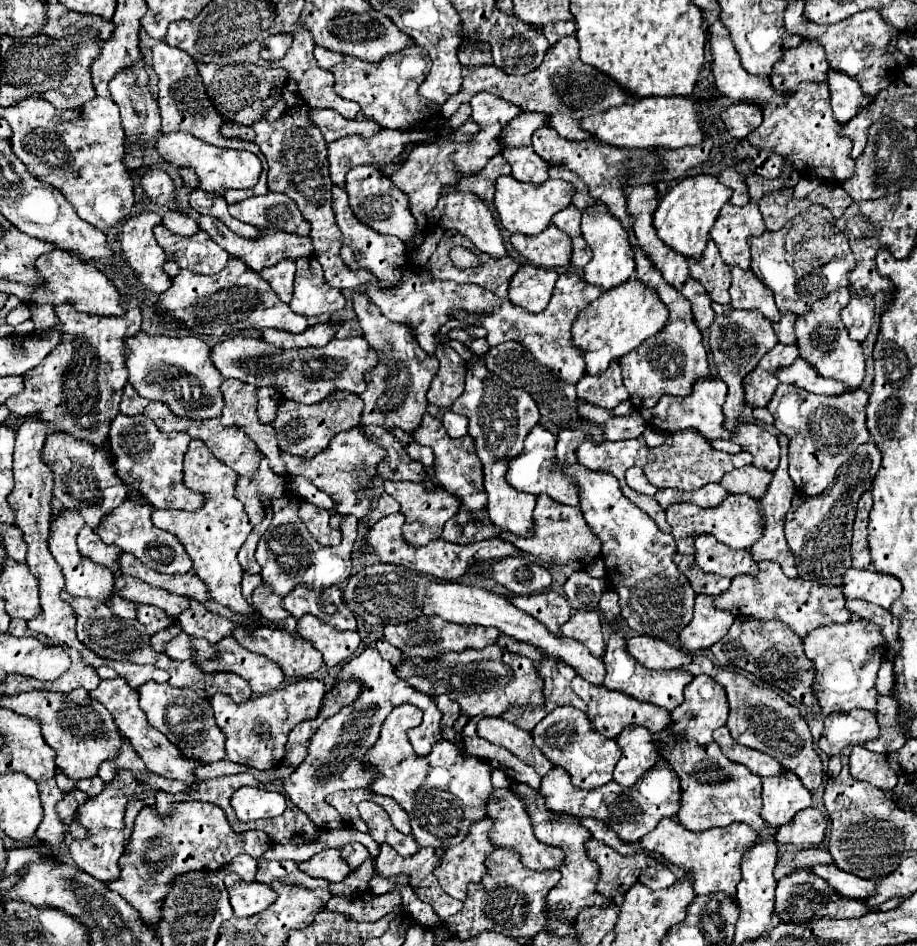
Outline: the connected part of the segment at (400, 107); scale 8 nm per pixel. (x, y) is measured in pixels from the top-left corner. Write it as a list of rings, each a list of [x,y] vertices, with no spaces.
[[[409,46],[393,56],[385,56],[379,62],[361,62],[353,56],[345,56],[345,62],[341,66],[333,66],[333,76],[335,76],[335,92],[345,98],[353,100],[361,106],[361,112],[365,114],[367,120],[375,120],[383,128],[407,128],[421,114],[433,114],[433,110],[439,110],[437,104],[425,102],[417,94],[419,84],[425,80],[425,74],[429,72],[429,58],[425,50],[419,50],[419,46]]]

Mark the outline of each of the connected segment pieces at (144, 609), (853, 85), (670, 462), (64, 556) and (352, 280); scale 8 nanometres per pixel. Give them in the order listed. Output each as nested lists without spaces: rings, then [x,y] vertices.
[[[137,604],[137,620],[147,626],[147,630],[149,630],[151,636],[153,636],[155,632],[159,632],[159,630],[171,626],[171,624],[175,622],[175,618],[167,616],[161,608],[149,606],[149,604]]]
[[[829,70],[827,84],[829,84],[829,92],[831,92],[833,116],[841,124],[847,124],[849,118],[853,118],[853,114],[857,110],[865,108],[865,104],[871,102],[871,98],[861,98],[861,88],[857,86],[857,80],[843,72]]]
[[[681,430],[681,432],[675,432],[671,434],[671,438],[667,436],[667,440],[657,446],[657,448],[649,448],[645,444],[639,444],[637,440],[623,440],[623,442],[601,442],[601,444],[593,444],[591,440],[583,442],[579,448],[577,448],[577,460],[585,466],[585,468],[591,468],[591,470],[607,470],[611,472],[619,484],[621,484],[621,490],[623,494],[633,502],[637,504],[641,510],[645,510],[655,522],[657,526],[661,526],[663,532],[671,532],[671,526],[665,522],[665,510],[657,504],[655,498],[649,498],[649,496],[643,496],[635,490],[631,490],[625,482],[625,470],[631,468],[631,466],[639,466],[645,476],[649,478],[649,482],[653,482],[653,486],[657,488],[681,488],[681,490],[695,490],[703,484],[709,484],[709,482],[717,482],[721,480],[721,476],[733,468],[741,468],[741,466],[747,466],[751,464],[753,456],[749,452],[739,452],[739,454],[727,454],[727,452],[719,452],[711,446],[709,440],[705,440],[699,430]]]
[[[63,510],[61,518],[53,524],[51,528],[51,538],[49,538],[49,550],[55,558],[55,562],[61,566],[63,570],[63,576],[65,576],[65,592],[71,594],[71,596],[83,596],[83,598],[93,598],[93,600],[99,600],[99,602],[105,602],[111,594],[113,594],[113,588],[115,588],[115,574],[105,568],[105,566],[99,566],[87,558],[83,558],[77,550],[77,542],[75,542],[75,536],[77,536],[77,530],[85,526],[81,514],[77,510]]]
[[[283,90],[277,104],[273,104],[255,124],[255,144],[267,158],[269,164],[269,190],[283,192],[297,202],[301,214],[311,224],[311,240],[315,246],[315,256],[323,266],[325,278],[333,288],[361,292],[367,282],[373,280],[373,274],[363,270],[351,270],[339,260],[341,250],[341,230],[335,224],[333,202],[331,202],[331,180],[329,180],[329,160],[327,160],[327,142],[323,140],[321,130],[309,118],[309,104],[297,92]]]

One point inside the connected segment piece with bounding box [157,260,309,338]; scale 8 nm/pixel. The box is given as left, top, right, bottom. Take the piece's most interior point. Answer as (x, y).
(237, 298)

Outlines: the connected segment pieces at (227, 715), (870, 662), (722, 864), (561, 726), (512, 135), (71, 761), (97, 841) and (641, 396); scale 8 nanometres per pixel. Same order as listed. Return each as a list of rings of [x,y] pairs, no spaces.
[[[303,678],[303,680],[291,682],[283,690],[253,698],[245,704],[235,704],[227,694],[215,694],[209,700],[209,704],[213,708],[217,726],[225,734],[227,758],[243,766],[267,770],[281,762],[285,752],[285,742],[293,726],[307,718],[315,718],[319,714],[323,696],[325,696],[325,684],[321,680]]]
[[[863,618],[851,620],[847,624],[829,624],[809,632],[803,644],[807,658],[813,660],[817,668],[817,698],[825,714],[849,712],[853,708],[875,712],[877,700],[881,698],[875,688],[875,678],[887,652],[887,642],[881,634],[881,626]]]
[[[663,818],[655,830],[641,838],[641,846],[651,852],[659,852],[665,860],[683,866],[693,872],[695,892],[699,896],[709,896],[723,892],[729,898],[736,897],[736,886],[741,878],[740,863],[743,854],[757,840],[758,833],[747,824],[734,822],[725,828],[711,828],[703,832],[689,832],[677,820]]]
[[[559,706],[553,712],[549,712],[533,728],[531,734],[535,746],[543,752],[543,756],[549,758],[553,766],[559,766],[565,772],[569,772],[575,788],[593,790],[613,780],[613,770],[621,758],[621,748],[613,738],[605,738],[603,734],[597,734],[597,730],[593,730],[593,726],[589,724],[587,716],[581,710],[573,706]]]
[[[523,112],[501,134],[501,142],[503,146],[531,146],[533,132],[543,126],[549,126],[549,118],[545,118],[545,114]]]
[[[77,688],[69,694],[47,690],[23,692],[17,696],[5,696],[1,700],[1,706],[29,718],[39,718],[45,742],[57,752],[57,768],[75,782],[97,776],[99,766],[105,760],[115,758],[125,744],[125,738],[115,726],[111,712],[103,704],[93,700],[85,688]]]
[[[123,772],[117,776],[117,782],[111,782],[109,786],[105,786],[103,792],[97,794],[97,798],[91,798],[77,808],[77,822],[87,830],[87,834],[81,840],[79,838],[71,840],[69,852],[73,862],[97,880],[113,882],[119,878],[119,870],[121,870],[119,858],[123,852],[123,814],[125,814],[125,802],[133,794],[137,794],[137,798],[141,798],[149,806],[155,804],[155,790],[151,790],[149,786],[137,784],[133,774]]]
[[[635,248],[635,264],[637,264],[635,268],[637,278],[647,286],[651,286],[653,290],[657,290],[659,298],[669,308],[669,320],[665,328],[653,338],[649,338],[649,342],[643,342],[641,346],[637,346],[637,350],[631,350],[619,360],[619,366],[623,370],[623,384],[629,390],[631,404],[635,410],[643,410],[643,408],[653,408],[657,400],[665,394],[681,398],[691,394],[697,378],[711,378],[711,370],[707,362],[707,350],[703,348],[701,342],[703,336],[697,330],[697,326],[693,326],[693,314],[687,298],[677,294],[677,290],[673,290],[663,280],[663,276],[655,270],[655,266],[639,248]]]

